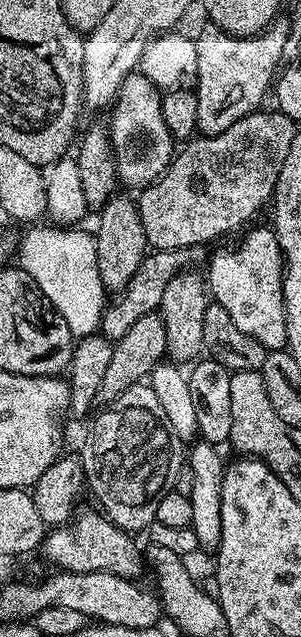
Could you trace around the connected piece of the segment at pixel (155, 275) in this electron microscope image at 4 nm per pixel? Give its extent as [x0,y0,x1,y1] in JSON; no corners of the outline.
[101,246,208,342]

